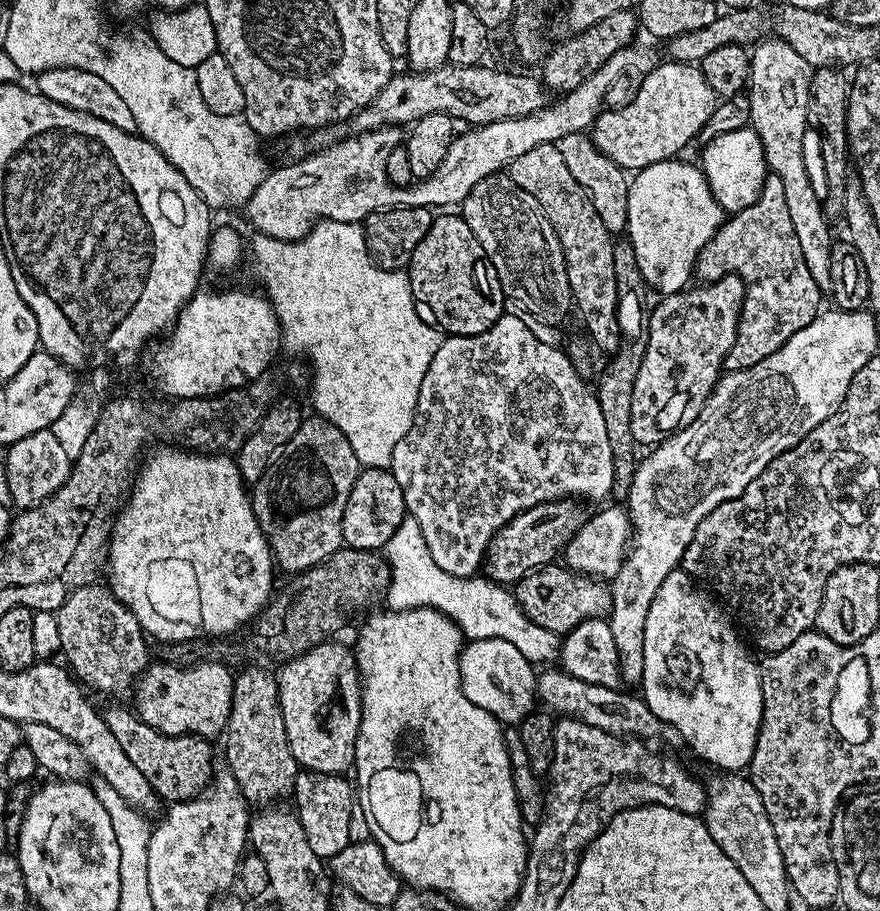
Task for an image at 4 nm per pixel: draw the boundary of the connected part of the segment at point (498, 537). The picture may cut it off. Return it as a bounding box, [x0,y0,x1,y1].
[486,499,589,585]

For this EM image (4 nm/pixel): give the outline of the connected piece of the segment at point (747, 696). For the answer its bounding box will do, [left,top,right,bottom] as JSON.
[642,570,764,773]

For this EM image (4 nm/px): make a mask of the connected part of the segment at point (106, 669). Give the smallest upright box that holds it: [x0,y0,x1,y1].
[55,582,150,692]

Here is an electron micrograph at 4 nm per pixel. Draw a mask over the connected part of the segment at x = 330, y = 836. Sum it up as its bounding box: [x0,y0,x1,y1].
[294,770,354,858]

